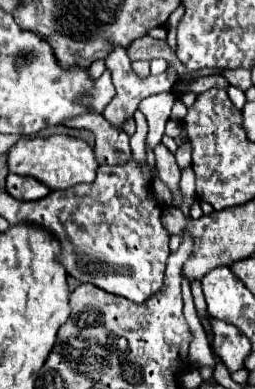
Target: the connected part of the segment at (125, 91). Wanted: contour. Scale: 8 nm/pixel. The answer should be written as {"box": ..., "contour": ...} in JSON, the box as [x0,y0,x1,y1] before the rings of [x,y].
{"box":[103,47,177,129],"contour":[[[113,47],[109,55],[105,57],[107,69],[113,73],[113,85],[117,89],[111,103],[105,107],[103,117],[109,121],[109,125],[121,129],[127,119],[133,117],[133,113],[139,109],[139,103],[149,97],[163,91],[173,91],[173,85],[177,81],[175,75],[169,75],[167,71],[153,77],[137,77],[131,69],[131,61],[127,57],[127,51],[123,47]]]}

